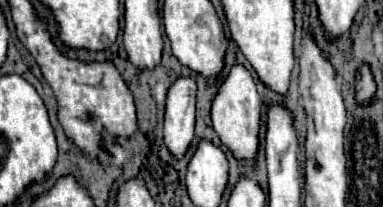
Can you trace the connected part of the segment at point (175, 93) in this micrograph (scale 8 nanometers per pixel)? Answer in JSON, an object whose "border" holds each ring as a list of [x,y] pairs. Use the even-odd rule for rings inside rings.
{"border":[[[177,77],[167,91],[165,107],[165,145],[173,157],[183,157],[193,139],[195,127],[195,79]]]}

